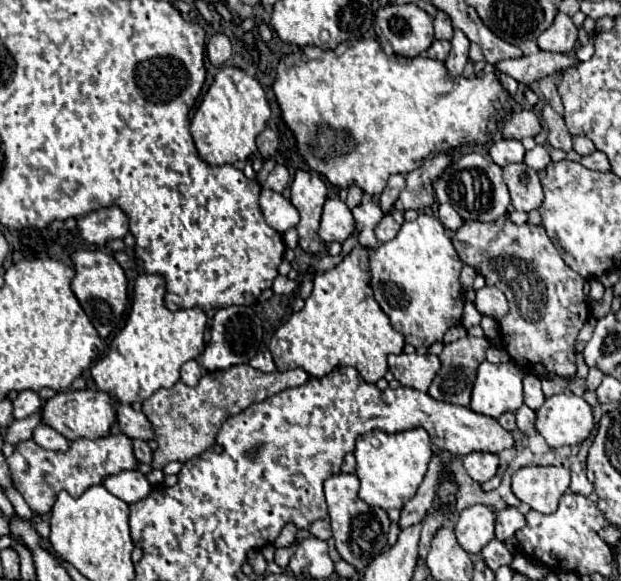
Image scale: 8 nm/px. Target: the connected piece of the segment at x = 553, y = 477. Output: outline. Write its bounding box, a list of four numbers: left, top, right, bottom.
[512,465,570,513]

